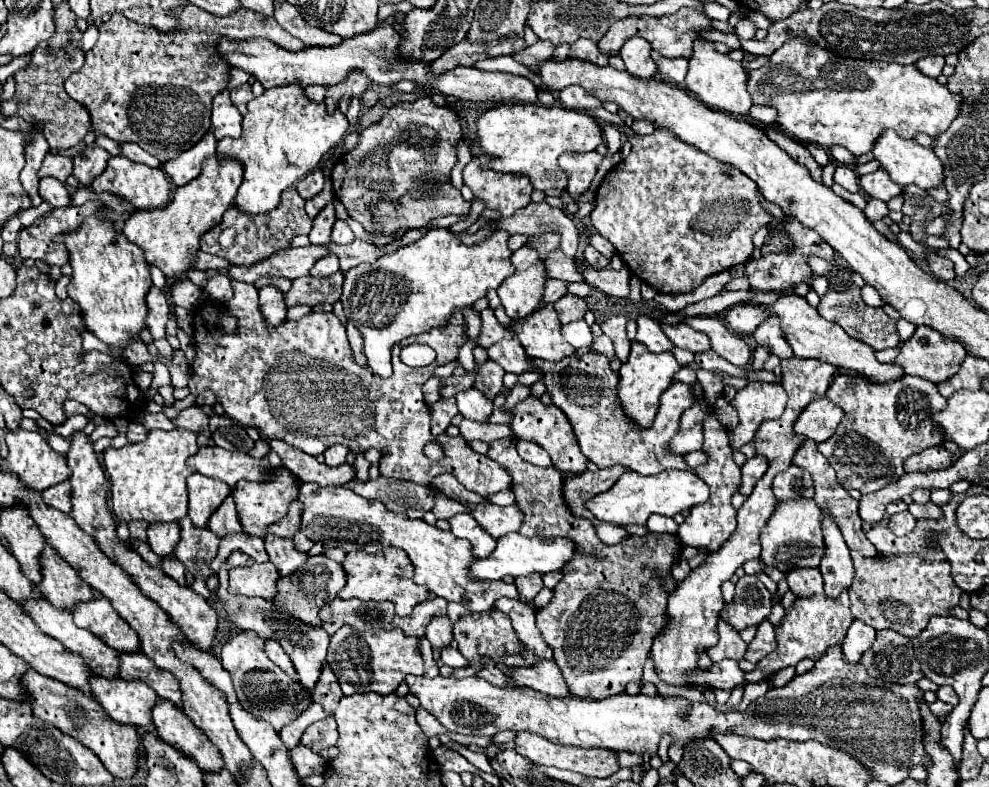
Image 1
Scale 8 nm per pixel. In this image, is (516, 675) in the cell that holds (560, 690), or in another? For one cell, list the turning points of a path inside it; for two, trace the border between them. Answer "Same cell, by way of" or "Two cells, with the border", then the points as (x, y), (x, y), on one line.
Same cell, by way of (538, 684)

